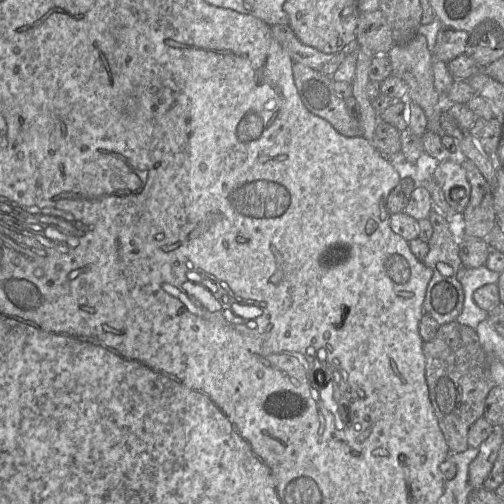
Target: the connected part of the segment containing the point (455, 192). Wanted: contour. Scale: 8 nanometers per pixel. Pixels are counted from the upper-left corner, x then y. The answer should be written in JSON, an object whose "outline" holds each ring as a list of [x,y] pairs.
{"outline":[[[451,160],[440,162],[434,172],[434,179],[449,206],[462,213],[471,197],[471,185],[464,167]]]}

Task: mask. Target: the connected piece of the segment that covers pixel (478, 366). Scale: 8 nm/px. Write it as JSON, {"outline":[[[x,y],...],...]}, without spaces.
{"outline":[[[456,321],[441,325],[436,336],[429,342],[424,342],[423,353],[426,360],[425,379],[429,398],[450,454],[464,452],[470,448],[467,440],[468,431],[471,425],[483,416],[487,395],[495,387],[489,372],[489,356],[480,343],[477,331]]]}

